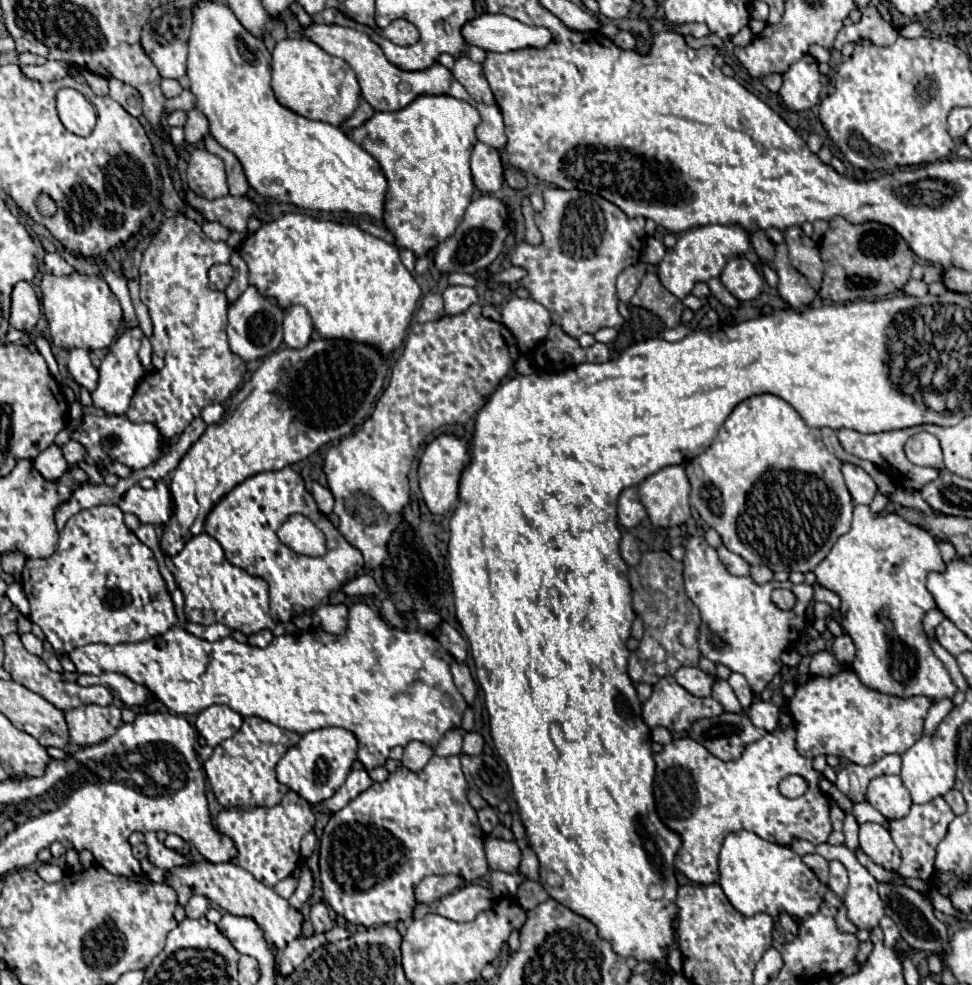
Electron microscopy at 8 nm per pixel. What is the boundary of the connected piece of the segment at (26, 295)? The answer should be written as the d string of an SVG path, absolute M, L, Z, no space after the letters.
M19 282L11 294L11 318L9 324L25 334L29 334L41 316L39 300L29 282Z

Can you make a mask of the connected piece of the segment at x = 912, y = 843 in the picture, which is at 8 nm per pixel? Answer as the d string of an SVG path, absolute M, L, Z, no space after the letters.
M935 798L927 804L913 804L911 812L905 818L897 818L897 820L887 820L889 822L889 832L891 838L895 842L895 846L901 852L901 866L899 866L899 874L903 878L921 878L921 880L929 880L933 876L933 860L935 860L935 846L943 840L943 836L947 834L947 826L949 822L955 818L953 810L949 808L949 804L943 798Z

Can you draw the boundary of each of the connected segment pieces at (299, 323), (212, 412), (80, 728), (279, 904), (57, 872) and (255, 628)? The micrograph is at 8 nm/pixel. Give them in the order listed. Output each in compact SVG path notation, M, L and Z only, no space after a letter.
M295 304L283 310L283 340L291 348L303 348L307 346L313 332L311 316L309 312Z
M209 404L203 408L201 418L207 425L210 425L219 422L223 418L223 414L225 414L225 408L221 404Z
M85 704L65 712L71 744L91 746L107 740L121 726L121 710L117 706Z
M199 862L199 864L191 864L183 868L173 868L165 884L175 888L181 906L185 906L191 896L201 894L201 896L207 896L213 904L221 906L229 914L253 918L257 926L263 930L267 944L275 946L277 950L283 950L289 942L297 940L297 936L303 936L303 914L297 908L293 908L285 898L275 894L273 888L261 884L247 870L231 862L223 862L223 864Z
M46 863L37 869L37 874L47 883L54 883L61 880L65 873L61 867Z
M209 534L193 536L185 548L175 556L165 556L165 564L175 576L177 586L183 590L185 616L195 624L225 624L231 630L239 630L245 636L257 634L259 630L273 630L275 622L269 616L267 582L249 576L245 570L231 566L225 560L221 544Z

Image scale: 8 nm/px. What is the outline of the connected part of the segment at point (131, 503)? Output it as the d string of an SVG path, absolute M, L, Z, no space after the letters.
M161 478L151 490L135 484L123 494L117 506L123 512L135 514L141 524L163 526L173 516L173 496L169 490L169 482Z

